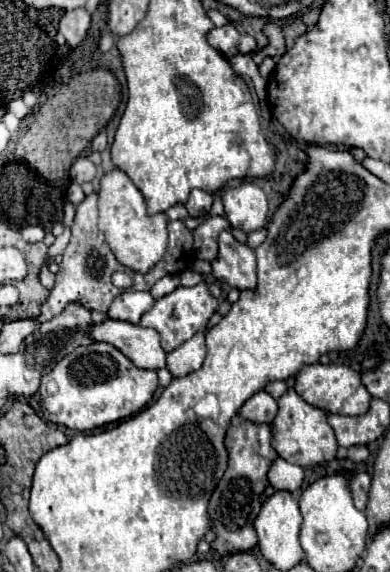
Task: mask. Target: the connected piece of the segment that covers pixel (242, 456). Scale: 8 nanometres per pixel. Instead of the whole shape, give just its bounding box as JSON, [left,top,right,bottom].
[209,415,277,555]

